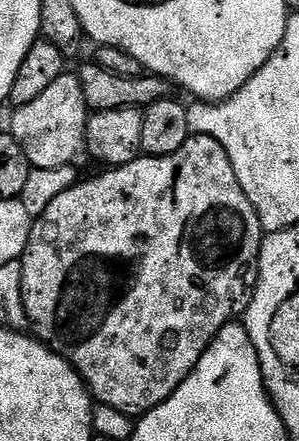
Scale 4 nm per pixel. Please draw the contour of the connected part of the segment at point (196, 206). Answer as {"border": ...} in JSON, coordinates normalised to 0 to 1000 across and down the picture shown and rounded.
{"border":[[[642,306],[622,317],[615,333],[602,333],[602,342],[589,342],[559,356],[492,356],[478,351],[425,374],[358,381],[351,388],[341,388],[331,401],[314,401],[304,410],[284,410],[284,406],[264,408],[261,415],[237,422],[234,429],[214,431],[207,440],[181,449],[174,460],[161,463],[157,476],[124,492],[100,512],[87,567],[77,569],[67,585],[67,599],[74,603],[74,676],[80,678],[87,723],[97,744],[107,748],[110,762],[124,764],[140,780],[157,782],[177,800],[204,805],[207,812],[274,853],[278,864],[288,866],[291,882],[301,884],[304,902],[311,902],[324,916],[388,923],[388,932],[401,932],[405,937],[472,941],[485,937],[488,930],[515,927],[535,914],[559,909],[569,898],[595,884],[602,868],[615,868],[622,853],[662,830],[669,814],[682,805],[682,796],[716,776],[722,757],[756,737],[773,735],[786,723],[806,721],[813,712],[819,712],[823,698],[833,696],[849,676],[849,653],[863,646],[863,580],[876,567],[880,535],[883,522],[863,494],[863,481],[843,469],[829,442],[816,442],[816,433],[789,406],[789,388],[776,388],[776,370],[763,361],[749,333],[736,333],[736,324],[722,315],[679,311],[672,306]]]}

